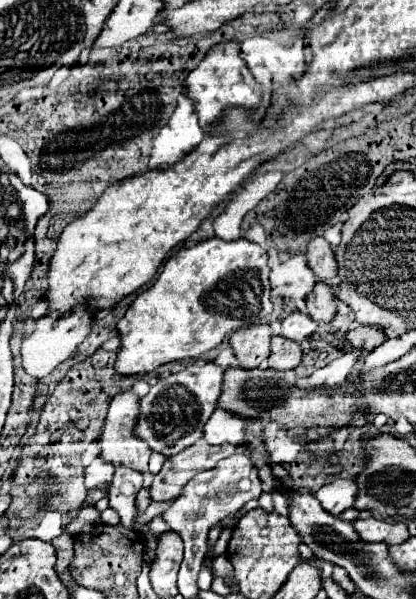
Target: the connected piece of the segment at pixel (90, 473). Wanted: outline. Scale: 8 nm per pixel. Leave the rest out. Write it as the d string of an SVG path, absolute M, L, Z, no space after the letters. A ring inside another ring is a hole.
M95 457L93 463L85 469L85 487L93 489L93 487L101 487L101 485L109 485L113 477L111 471L111 463L103 461L101 457Z

